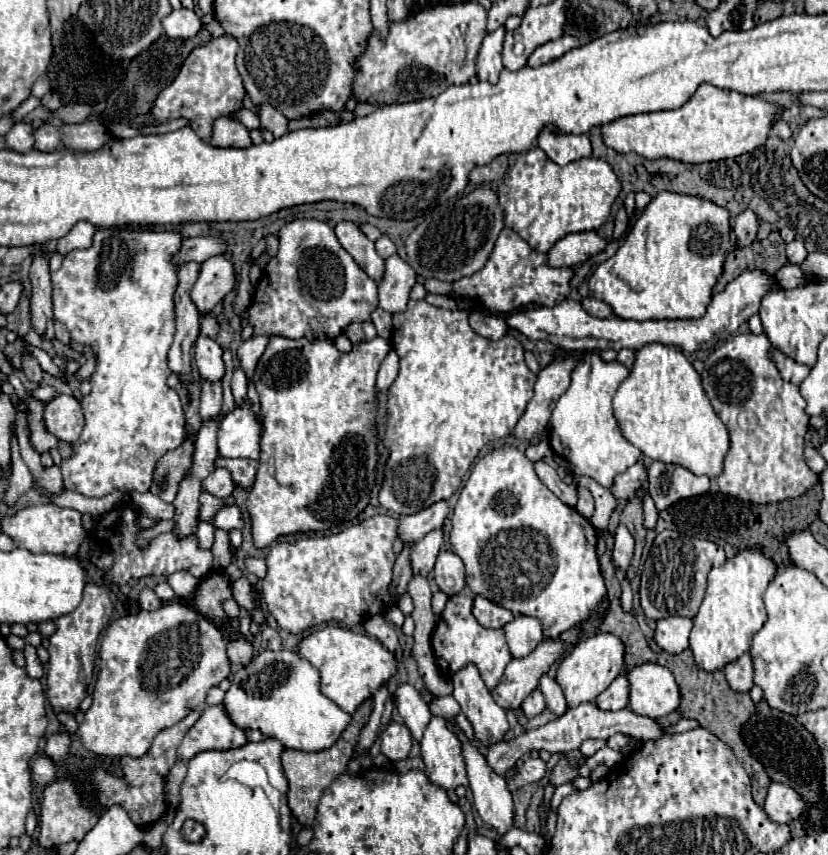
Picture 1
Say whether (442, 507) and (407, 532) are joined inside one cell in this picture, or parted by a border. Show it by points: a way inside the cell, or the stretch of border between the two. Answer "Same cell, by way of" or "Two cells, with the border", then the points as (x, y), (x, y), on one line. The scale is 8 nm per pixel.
Same cell, by way of (430, 524), (413, 530)

